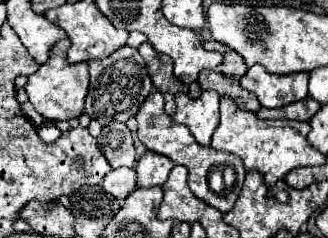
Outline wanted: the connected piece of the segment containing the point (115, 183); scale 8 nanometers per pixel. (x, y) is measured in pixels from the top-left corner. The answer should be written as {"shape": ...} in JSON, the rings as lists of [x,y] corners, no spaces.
{"shape":[[[133,168],[111,170],[105,174],[101,186],[115,198],[127,198],[127,194],[135,190],[135,170]]]}

